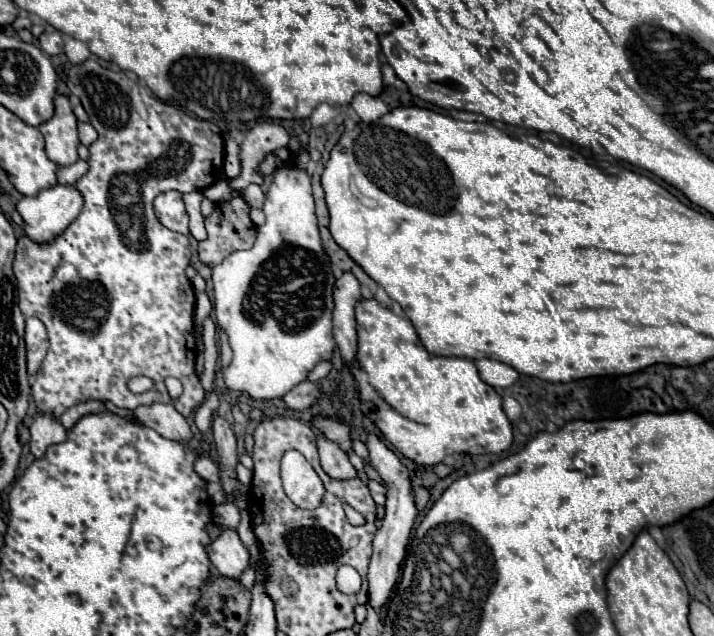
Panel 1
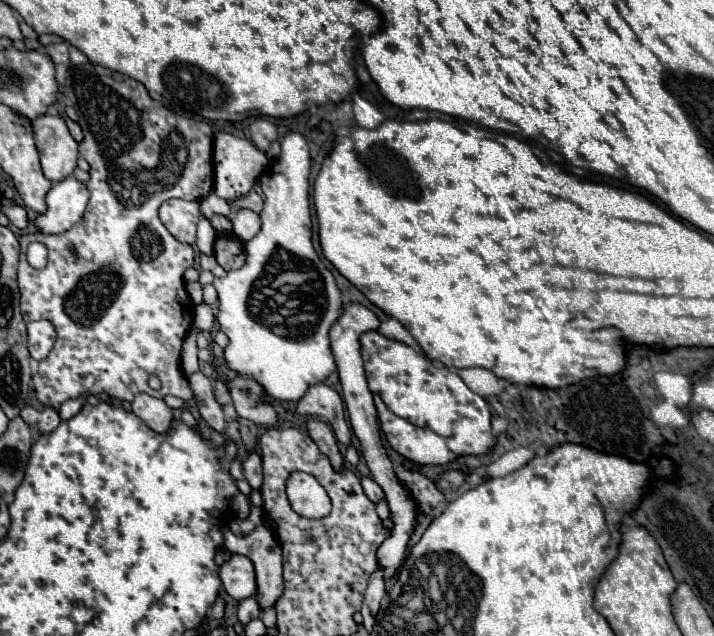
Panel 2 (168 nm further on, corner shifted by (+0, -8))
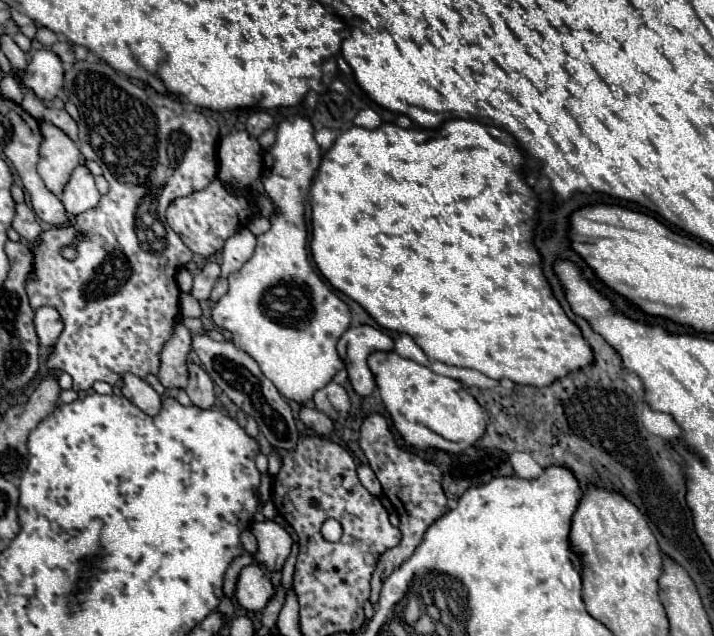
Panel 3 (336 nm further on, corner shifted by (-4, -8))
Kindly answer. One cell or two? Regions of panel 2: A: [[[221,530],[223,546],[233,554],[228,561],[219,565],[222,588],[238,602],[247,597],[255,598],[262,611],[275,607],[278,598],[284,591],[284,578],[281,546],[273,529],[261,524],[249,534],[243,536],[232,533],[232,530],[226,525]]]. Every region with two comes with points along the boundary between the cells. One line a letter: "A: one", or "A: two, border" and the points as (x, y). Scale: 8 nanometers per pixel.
A: two, border (233, 554), (243, 554), (253, 565), (255, 581), (253, 596)

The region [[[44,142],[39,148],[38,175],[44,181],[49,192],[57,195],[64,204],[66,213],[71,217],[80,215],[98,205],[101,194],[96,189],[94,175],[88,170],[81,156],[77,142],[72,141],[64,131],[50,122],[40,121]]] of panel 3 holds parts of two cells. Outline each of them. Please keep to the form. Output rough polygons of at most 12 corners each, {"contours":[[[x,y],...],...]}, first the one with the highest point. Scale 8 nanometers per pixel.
{"contours":[[[40,121],[38,175],[59,198],[84,163],[78,143]],[[85,163],[72,172],[60,194],[66,213],[80,215],[98,205],[101,194]]]}

